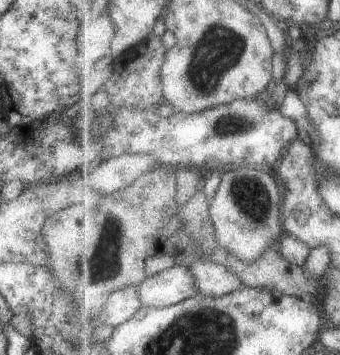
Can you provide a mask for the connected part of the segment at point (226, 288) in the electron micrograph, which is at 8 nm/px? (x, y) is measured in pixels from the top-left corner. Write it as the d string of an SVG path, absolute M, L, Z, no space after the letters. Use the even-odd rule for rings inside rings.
M194 259L190 268L196 275L201 293L207 296L224 296L247 287L235 270L209 259Z

